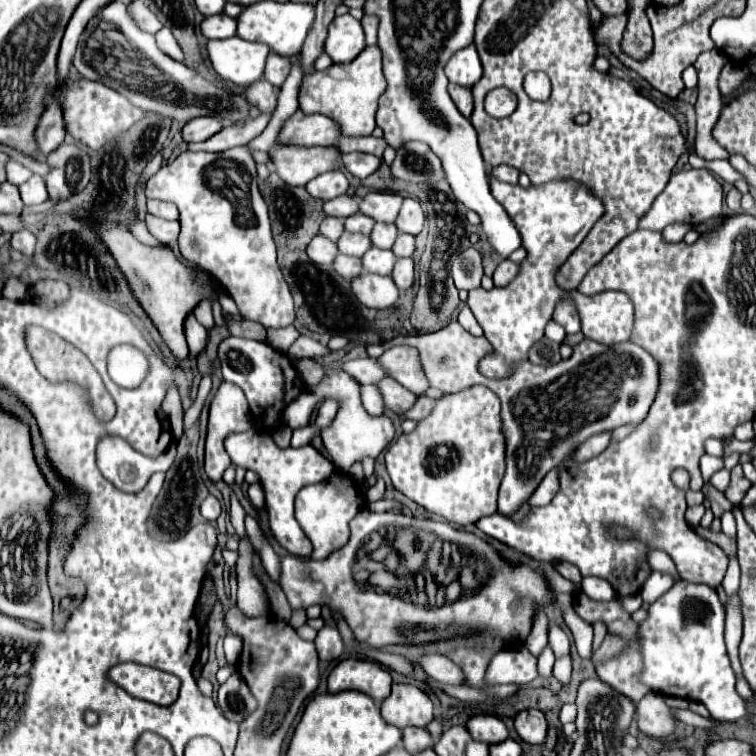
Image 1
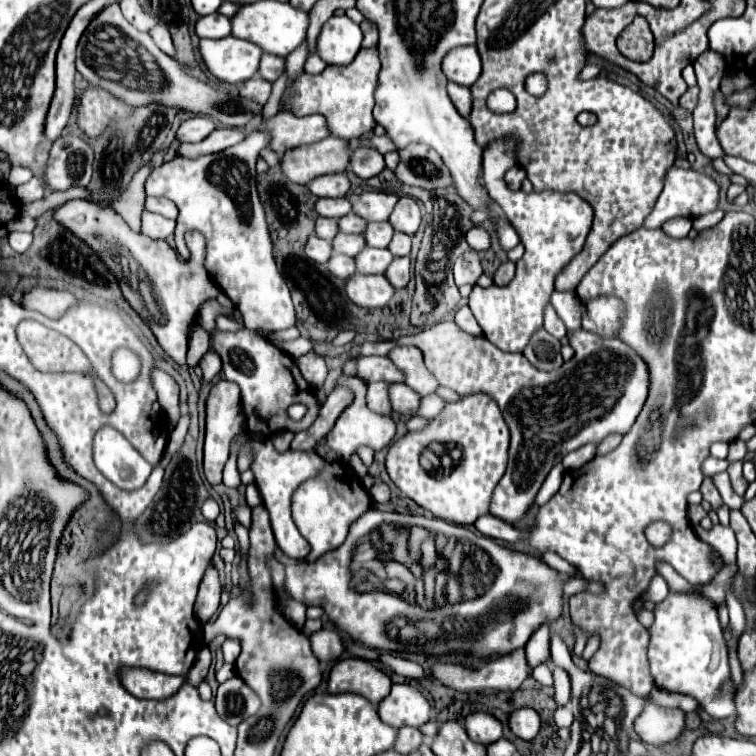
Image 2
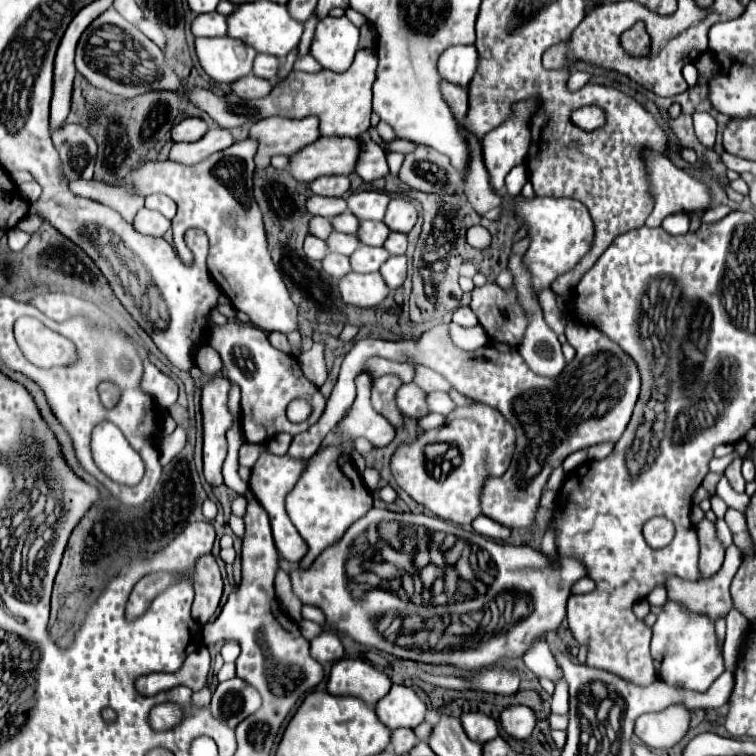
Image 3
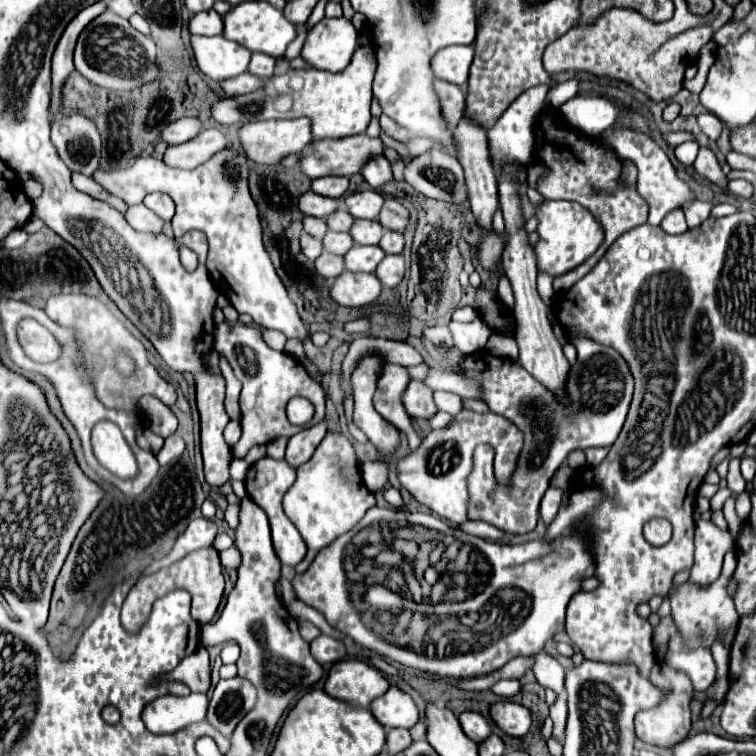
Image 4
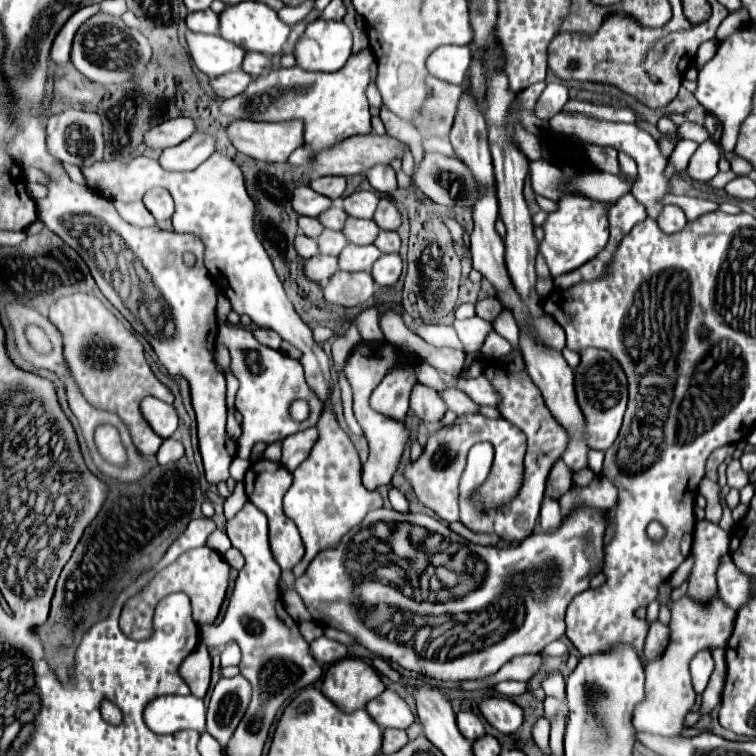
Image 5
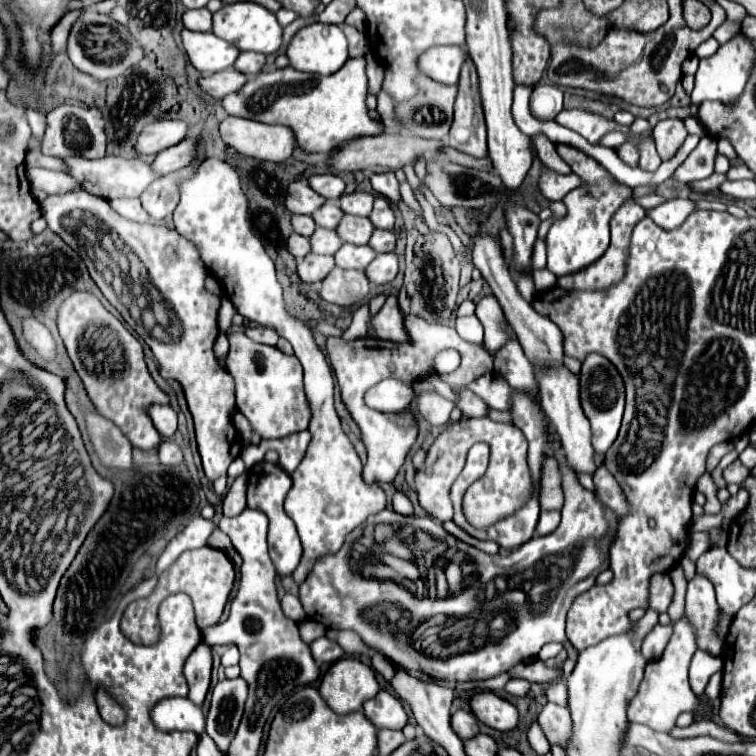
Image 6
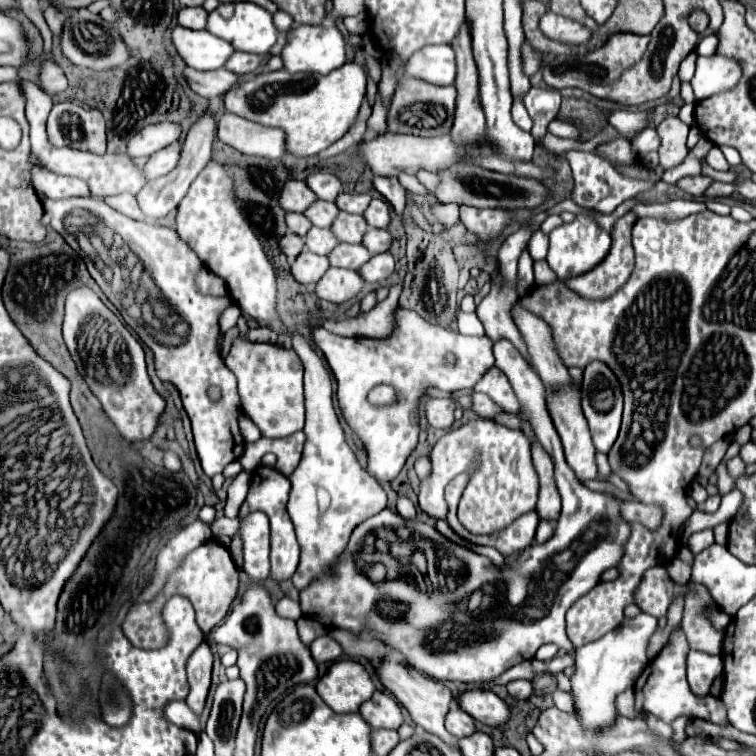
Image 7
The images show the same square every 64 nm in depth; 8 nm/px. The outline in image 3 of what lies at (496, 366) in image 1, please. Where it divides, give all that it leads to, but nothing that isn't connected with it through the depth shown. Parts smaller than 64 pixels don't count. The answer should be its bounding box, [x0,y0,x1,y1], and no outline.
[470,98,592,346]

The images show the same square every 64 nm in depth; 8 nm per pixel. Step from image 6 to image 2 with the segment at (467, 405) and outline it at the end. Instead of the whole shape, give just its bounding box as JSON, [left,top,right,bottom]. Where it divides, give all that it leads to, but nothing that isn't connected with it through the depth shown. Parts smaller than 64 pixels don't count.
[418,394,446,418]

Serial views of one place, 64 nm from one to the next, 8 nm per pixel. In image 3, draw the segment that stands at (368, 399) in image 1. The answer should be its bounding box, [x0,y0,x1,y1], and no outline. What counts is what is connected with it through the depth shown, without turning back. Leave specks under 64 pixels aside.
[372,374,404,428]

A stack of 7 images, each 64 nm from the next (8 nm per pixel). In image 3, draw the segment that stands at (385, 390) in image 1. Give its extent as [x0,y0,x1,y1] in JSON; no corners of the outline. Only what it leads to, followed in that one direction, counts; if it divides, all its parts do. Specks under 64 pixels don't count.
[396,382,428,418]

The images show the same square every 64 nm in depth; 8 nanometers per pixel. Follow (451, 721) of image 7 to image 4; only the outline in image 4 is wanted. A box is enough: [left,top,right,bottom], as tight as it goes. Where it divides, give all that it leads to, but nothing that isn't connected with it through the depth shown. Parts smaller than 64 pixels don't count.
[458,712,490,742]

